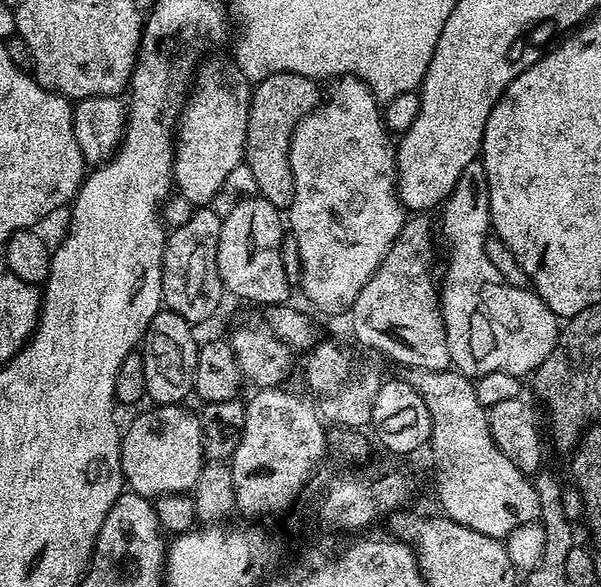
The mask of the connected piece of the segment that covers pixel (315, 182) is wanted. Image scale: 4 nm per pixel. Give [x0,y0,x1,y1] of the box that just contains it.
[286,75,406,315]

